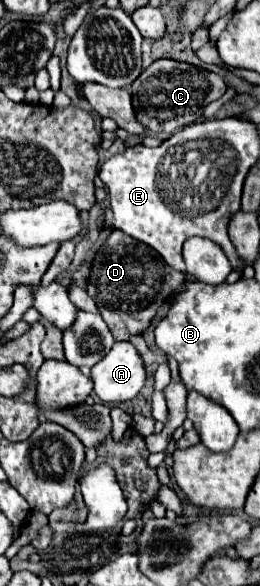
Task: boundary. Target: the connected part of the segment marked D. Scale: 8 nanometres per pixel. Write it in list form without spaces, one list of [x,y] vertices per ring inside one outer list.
[[[112,231],[92,259],[92,273],[86,291],[96,301],[102,317],[110,323],[116,341],[130,341],[132,335],[142,335],[160,305],[184,283],[184,273],[174,271],[146,243],[130,239],[122,231]]]

